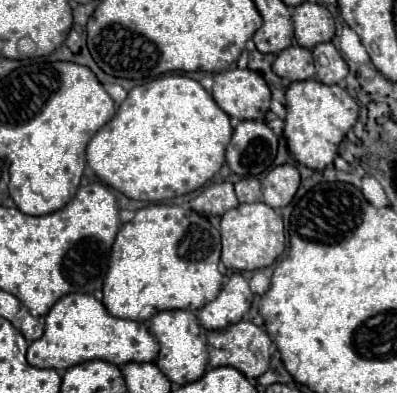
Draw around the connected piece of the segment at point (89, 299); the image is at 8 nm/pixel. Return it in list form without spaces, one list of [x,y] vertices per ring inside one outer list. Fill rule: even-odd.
[[[68,294],[62,296],[46,314],[44,334],[28,346],[26,360],[34,368],[54,370],[66,370],[88,360],[106,360],[122,366],[128,362],[154,362],[158,350],[160,346],[146,324],[110,316],[104,304],[92,294]]]

